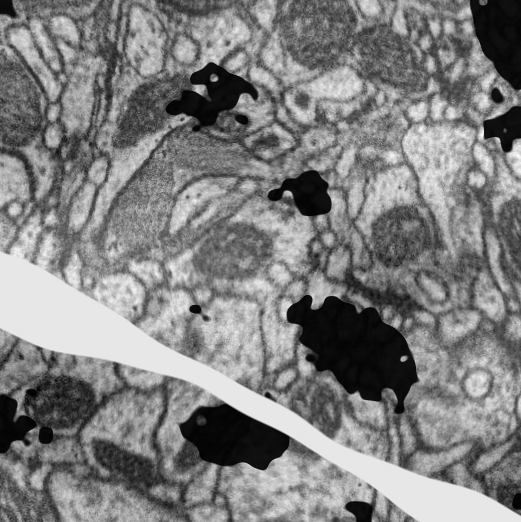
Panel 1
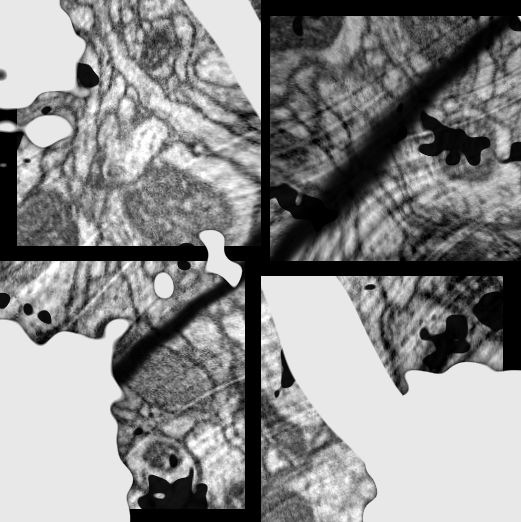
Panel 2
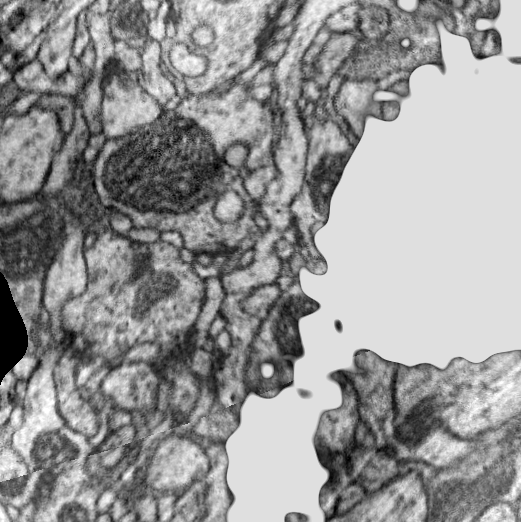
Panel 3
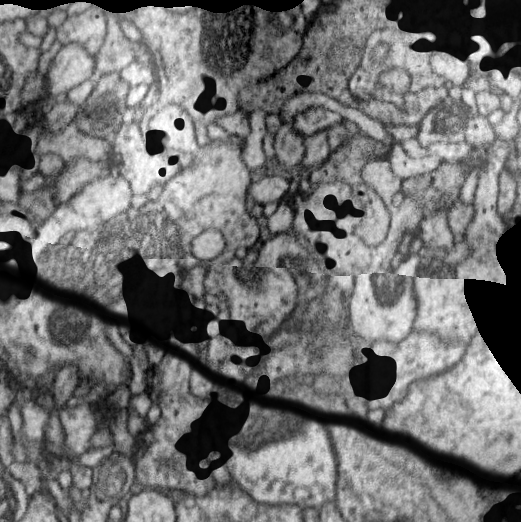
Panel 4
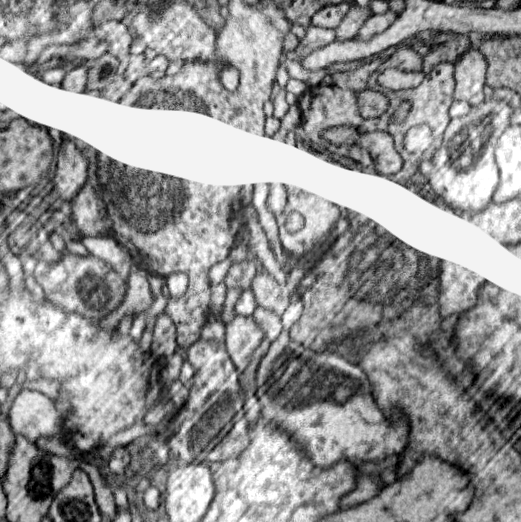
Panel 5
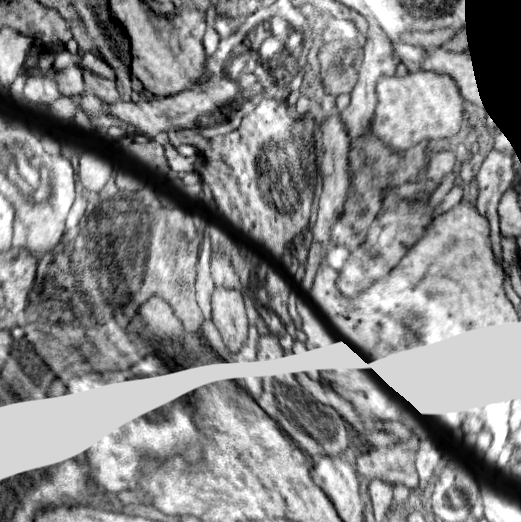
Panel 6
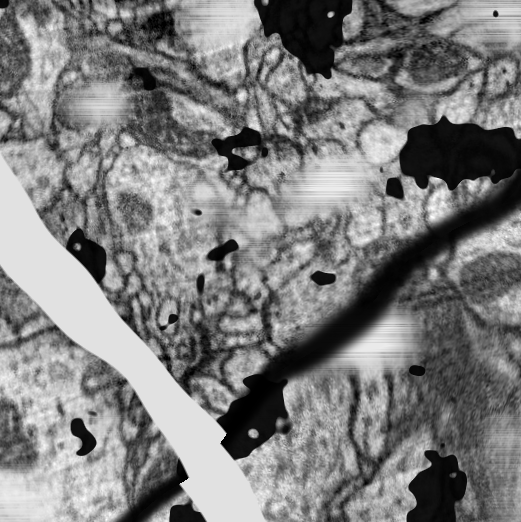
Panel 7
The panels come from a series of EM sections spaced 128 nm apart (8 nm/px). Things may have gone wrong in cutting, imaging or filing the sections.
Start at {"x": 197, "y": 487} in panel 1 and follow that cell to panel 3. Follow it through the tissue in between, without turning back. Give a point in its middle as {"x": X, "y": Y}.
{"x": 364, "y": 438}

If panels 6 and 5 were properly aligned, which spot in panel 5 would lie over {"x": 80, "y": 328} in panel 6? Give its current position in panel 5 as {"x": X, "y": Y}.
{"x": 402, "y": 319}

